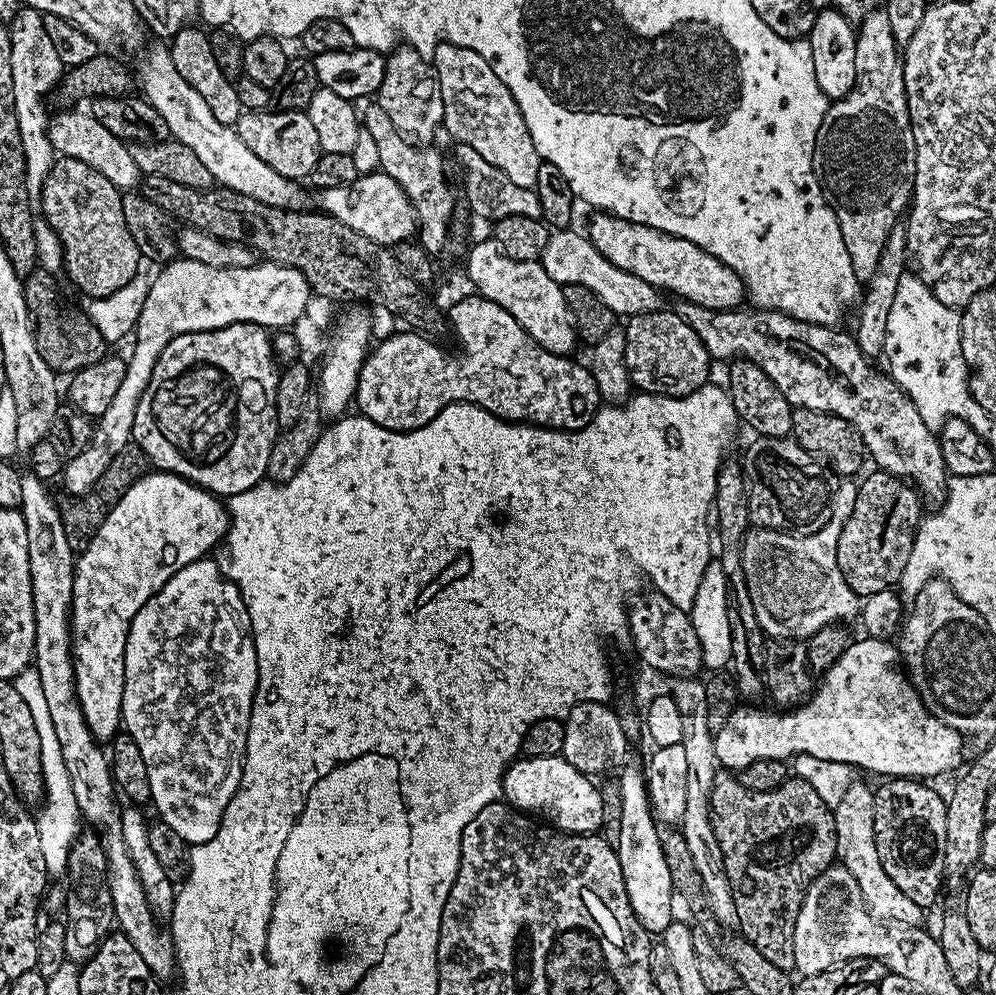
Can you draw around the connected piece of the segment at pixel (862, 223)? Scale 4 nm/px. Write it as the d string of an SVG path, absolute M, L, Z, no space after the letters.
M874 11L865 20L859 21L854 70L854 86L842 99L829 103L828 112L822 118L822 126L818 126L812 170L820 179L828 204L838 218L842 242L846 242L846 254L850 254L850 266L854 266L854 274L861 282L867 282L874 270L878 270L878 260L882 258L890 230L901 223L909 207L916 173L914 130L910 122L908 99L904 93L904 62L894 38L894 30L890 30L887 11Z

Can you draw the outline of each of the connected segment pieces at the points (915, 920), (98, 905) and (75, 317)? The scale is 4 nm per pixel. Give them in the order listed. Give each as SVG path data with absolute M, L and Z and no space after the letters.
M854 782L846 790L842 802L832 813L836 823L836 855L839 863L843 864L850 874L854 874L854 882L858 882L858 890L862 890L864 908L871 912L881 922L894 924L919 925L925 909L910 902L894 882L890 882L890 874L882 870L882 858L878 858L878 846L874 842L874 792L870 787Z
M85 831L72 845L66 867L67 873L72 874L72 880L76 883L68 896L68 920L63 921L66 954L69 961L79 966L83 966L96 953L114 924L112 894L108 889L108 859L101 837L95 831L89 831Z
M43 270L30 273L24 280L24 297L28 313L36 329L38 354L57 374L75 374L88 364L104 359L106 352L102 350L100 333L91 327L85 313L64 312L60 316L60 308L56 305L56 288L52 285L53 277Z

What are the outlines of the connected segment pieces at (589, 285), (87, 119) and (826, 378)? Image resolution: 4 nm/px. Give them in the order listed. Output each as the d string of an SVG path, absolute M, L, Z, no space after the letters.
M556 230L549 235L542 253L542 263L546 274L554 278L561 286L566 284L578 284L581 288L590 290L610 310L625 317L655 312L661 307L662 293L658 288L651 288L642 278L638 278L629 272L623 272L618 266L614 266L605 256L592 245L587 235L574 232L575 230Z
M87 111L60 112L48 121L48 137L52 142L53 153L61 157L69 156L78 162L86 162L102 178L110 178L110 182L121 190L132 190L141 183L142 177L134 158L130 158L130 150L125 141L119 140L102 122L98 122Z
M680 300L674 311L688 323L694 334L698 334L698 338L702 338L702 346L706 346L713 361L731 362L743 356L753 360L776 383L778 390L782 390L793 409L822 410L850 422L850 426L854 426L854 430L858 430L862 438L865 453L870 457L871 463L872 460L876 463L873 465L879 471L907 478L921 497L927 503L929 500L932 506L943 504L950 473L942 458L937 433L932 432L926 422L922 422L922 414L918 414L914 402L910 402L910 398L892 381L891 376L883 371L875 372L868 365L871 364L869 357L864 356L862 350L858 350L858 342L851 331L839 332L839 327L811 324L775 310L712 312L706 306L691 304L688 300Z

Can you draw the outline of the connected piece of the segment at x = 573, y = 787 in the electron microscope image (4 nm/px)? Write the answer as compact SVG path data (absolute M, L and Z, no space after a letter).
M524 756L512 761L504 775L503 799L517 812L523 812L561 832L596 834L606 819L604 796L589 777L580 773L563 756L534 758Z

